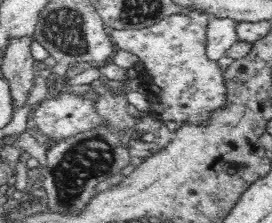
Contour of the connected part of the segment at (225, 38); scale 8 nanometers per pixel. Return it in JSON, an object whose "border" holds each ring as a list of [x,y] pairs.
{"border":[[[210,17],[207,26],[206,54],[211,60],[220,60],[236,42],[238,23],[231,18]]]}

